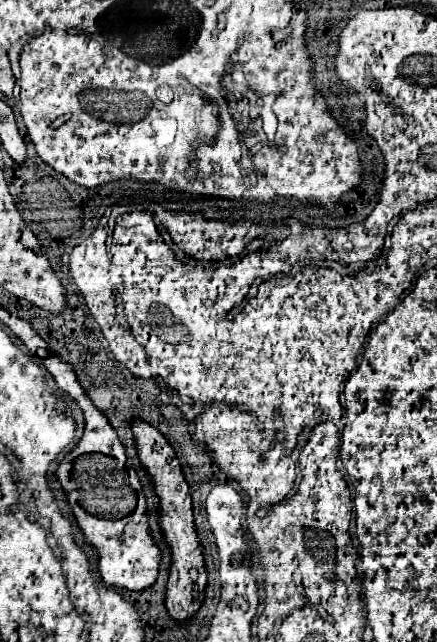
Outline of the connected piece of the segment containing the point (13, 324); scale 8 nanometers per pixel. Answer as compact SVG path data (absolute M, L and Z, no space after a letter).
M1 308L1 322L3 322L5 326L9 326L9 328L13 330L13 334L19 336L19 338L23 340L23 344L25 344L31 352L37 352L37 348L45 346L43 338L39 338L37 332L35 332L25 320L11 316L11 314L9 314L7 310L3 310L3 308Z

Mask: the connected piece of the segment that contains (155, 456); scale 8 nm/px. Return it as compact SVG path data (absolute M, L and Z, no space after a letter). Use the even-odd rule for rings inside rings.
M133 422L133 432L135 432L137 448L139 448L139 460L147 468L147 472L149 472L153 484L155 484L155 492L161 500L161 524L163 524L163 530L165 530L165 538L171 546L171 550L173 550L173 564L171 564L171 572L169 572L169 580L167 580L165 606L167 606L171 618L183 624L189 618L193 618L197 614L199 606L201 606L201 602L193 600L193 596L191 596L193 584L199 586L199 592L205 592L205 588L207 588L203 546L197 538L197 530L195 530L195 524L193 524L193 506L191 506L189 486L183 478L181 464L179 464L173 448L161 436L159 430L149 426L147 422Z

